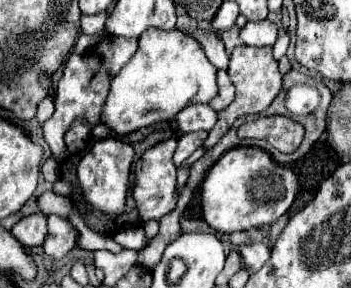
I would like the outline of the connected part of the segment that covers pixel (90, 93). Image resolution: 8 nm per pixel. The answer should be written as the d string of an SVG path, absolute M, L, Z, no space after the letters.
M106 35L88 53L68 57L68 61L64 63L64 73L62 73L58 87L56 87L56 97L54 97L56 111L42 125L44 127L44 139L50 145L50 151L56 159L68 157L68 147L64 143L64 135L74 125L74 121L84 121L86 125L90 125L90 129L100 123L110 83L120 73L120 69L134 57L136 51L138 51L138 39L122 39L122 37Z

